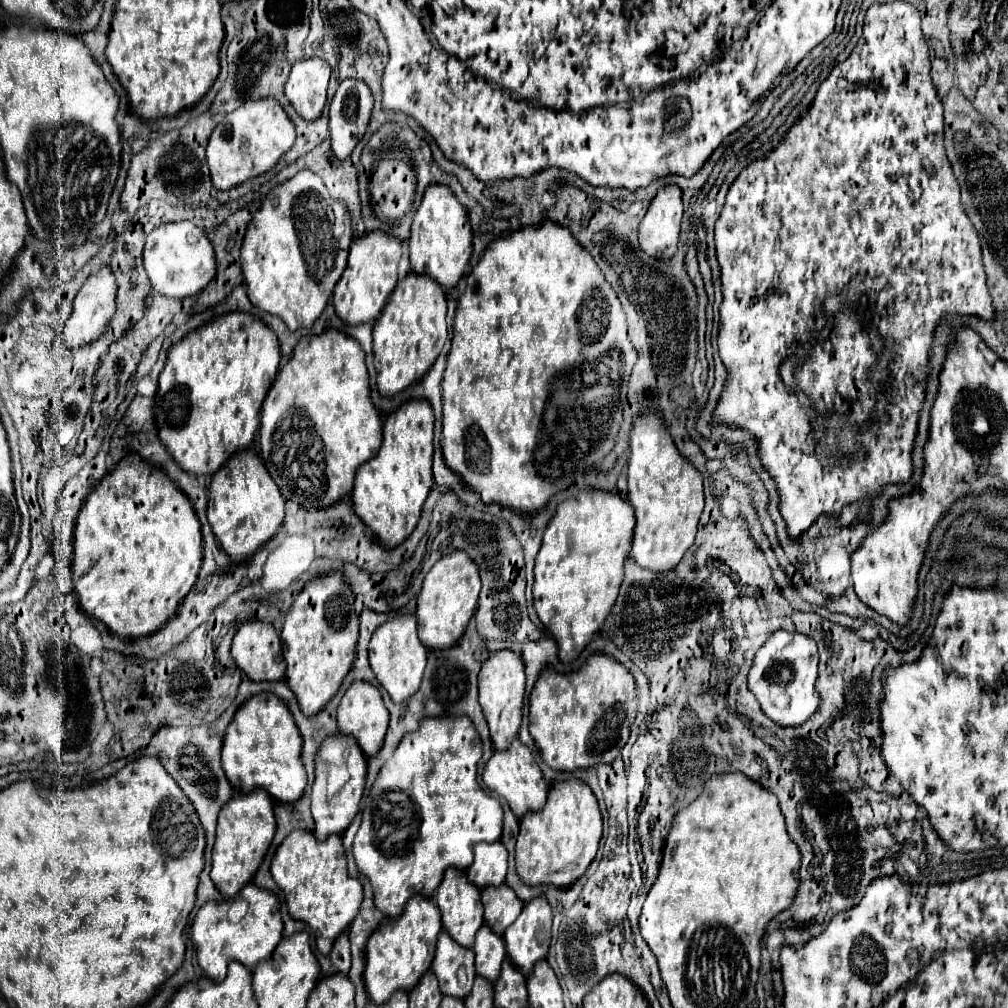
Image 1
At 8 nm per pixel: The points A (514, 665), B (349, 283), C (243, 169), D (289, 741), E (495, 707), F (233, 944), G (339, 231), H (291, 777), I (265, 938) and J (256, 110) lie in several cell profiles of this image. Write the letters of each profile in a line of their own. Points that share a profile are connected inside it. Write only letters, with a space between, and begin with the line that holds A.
A E
B
C J
D H
F I
G

